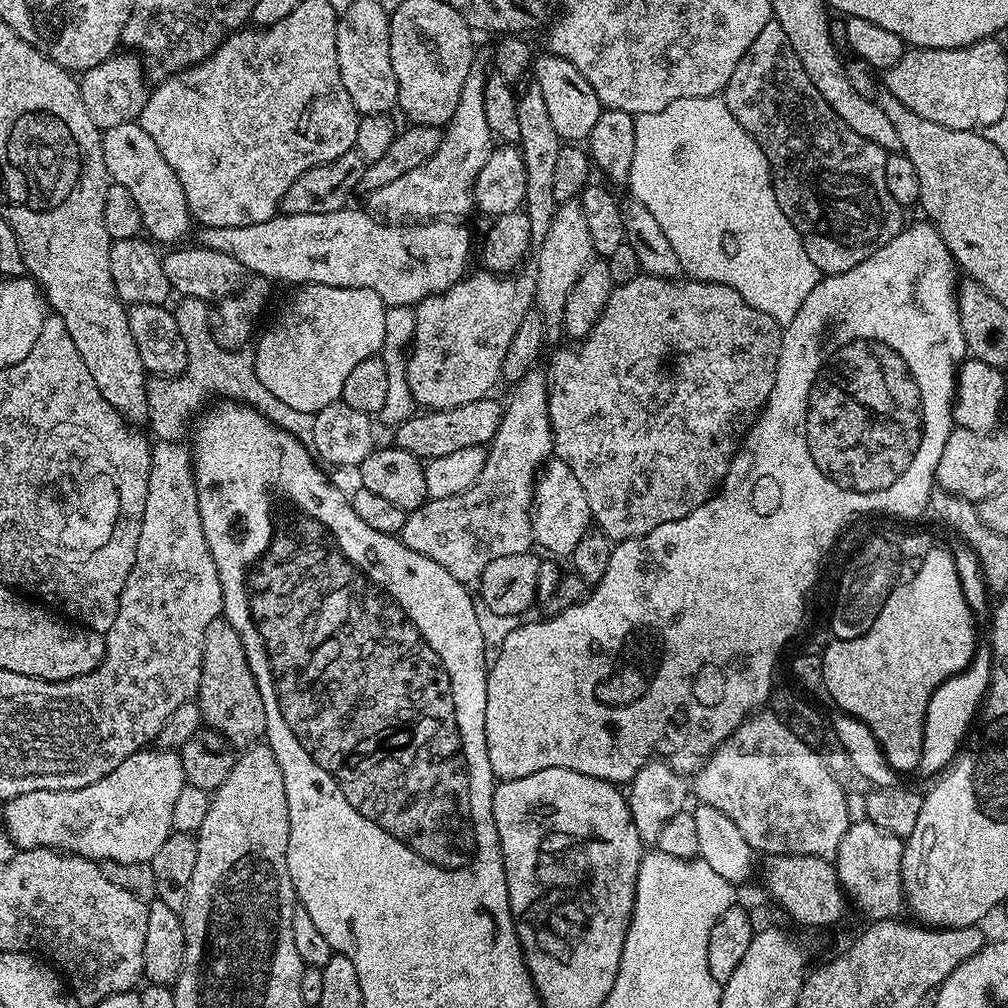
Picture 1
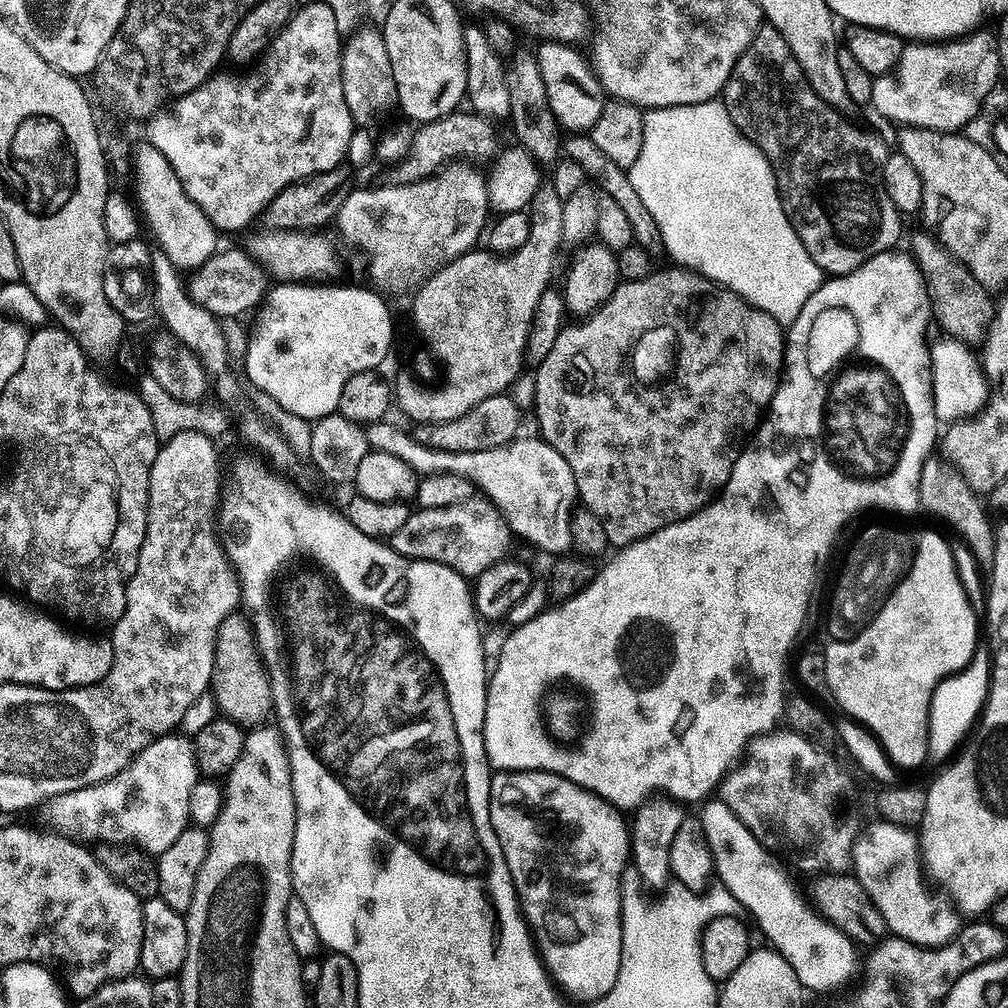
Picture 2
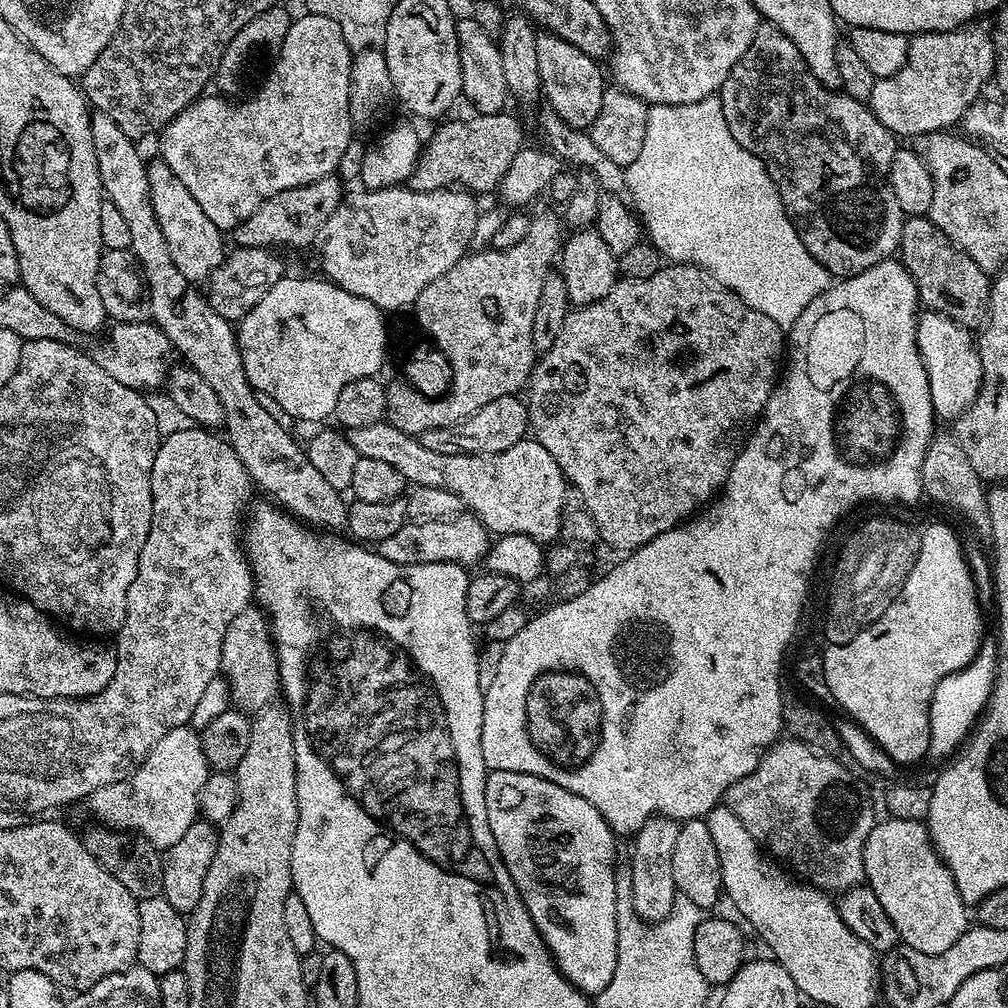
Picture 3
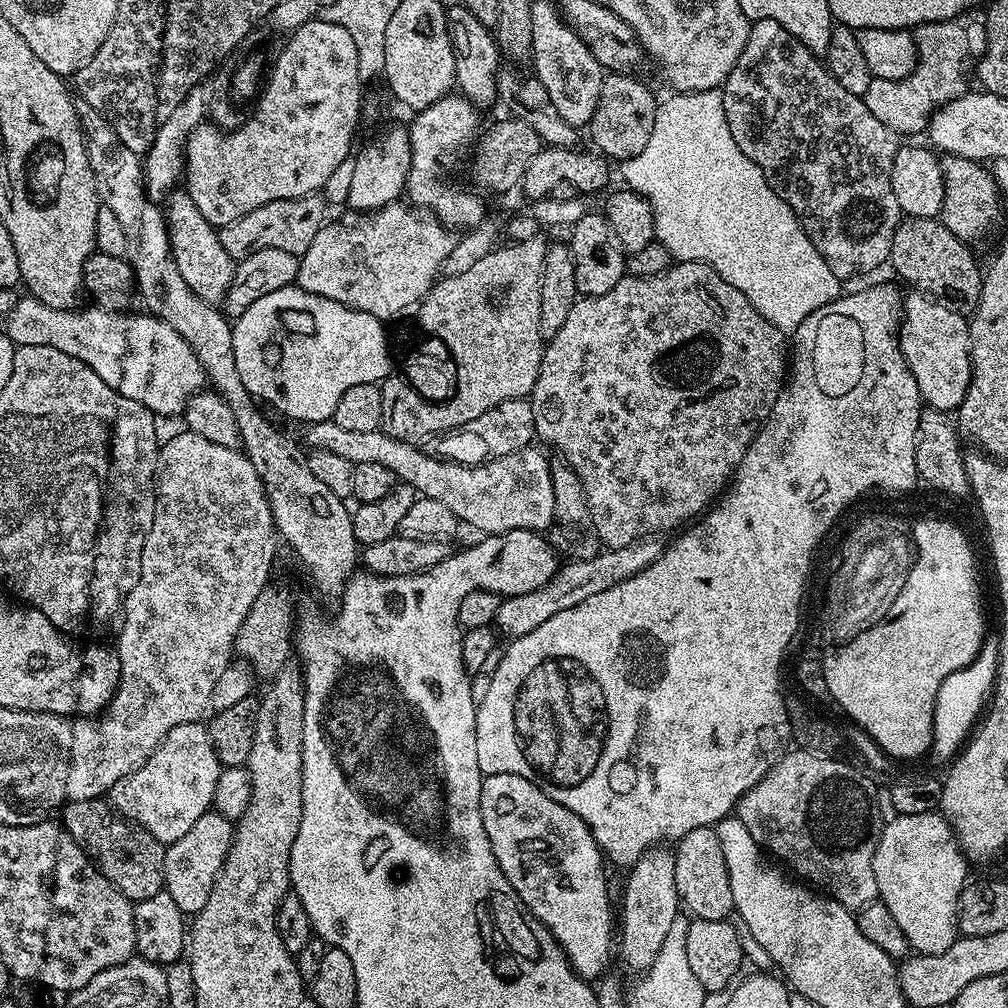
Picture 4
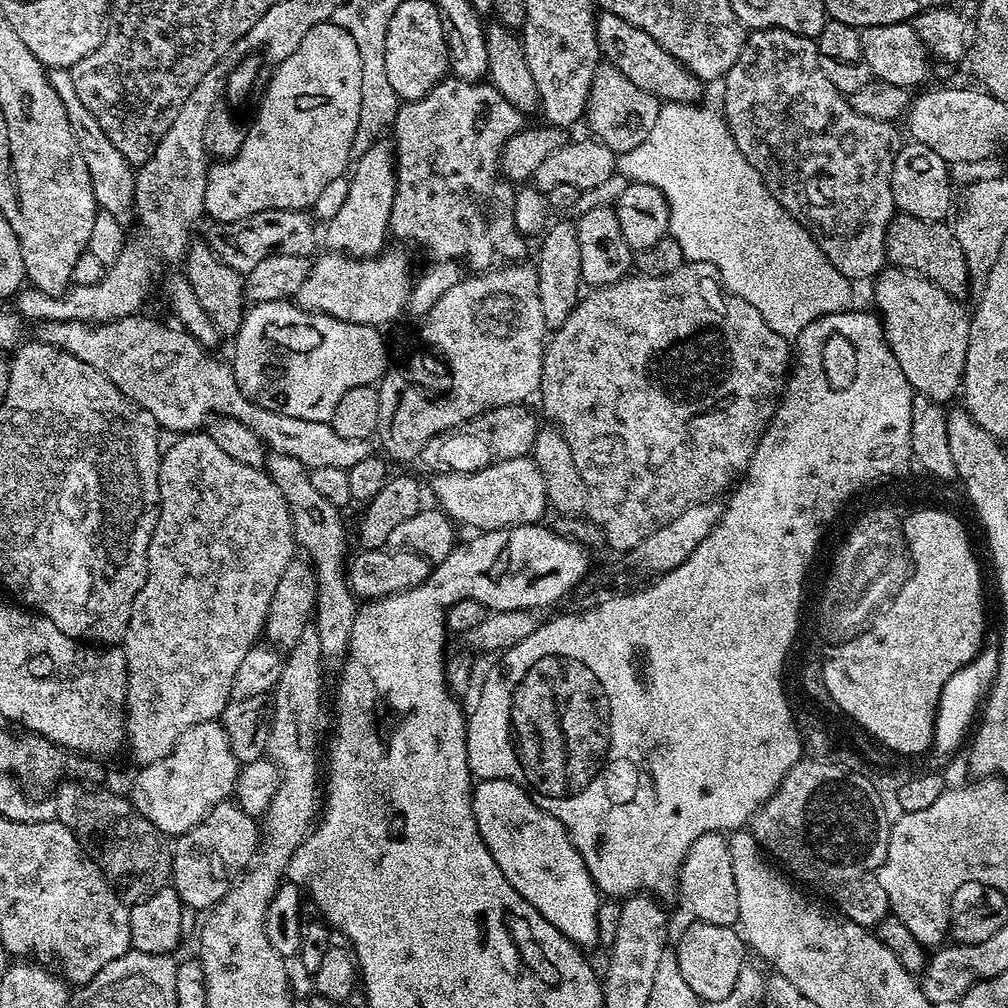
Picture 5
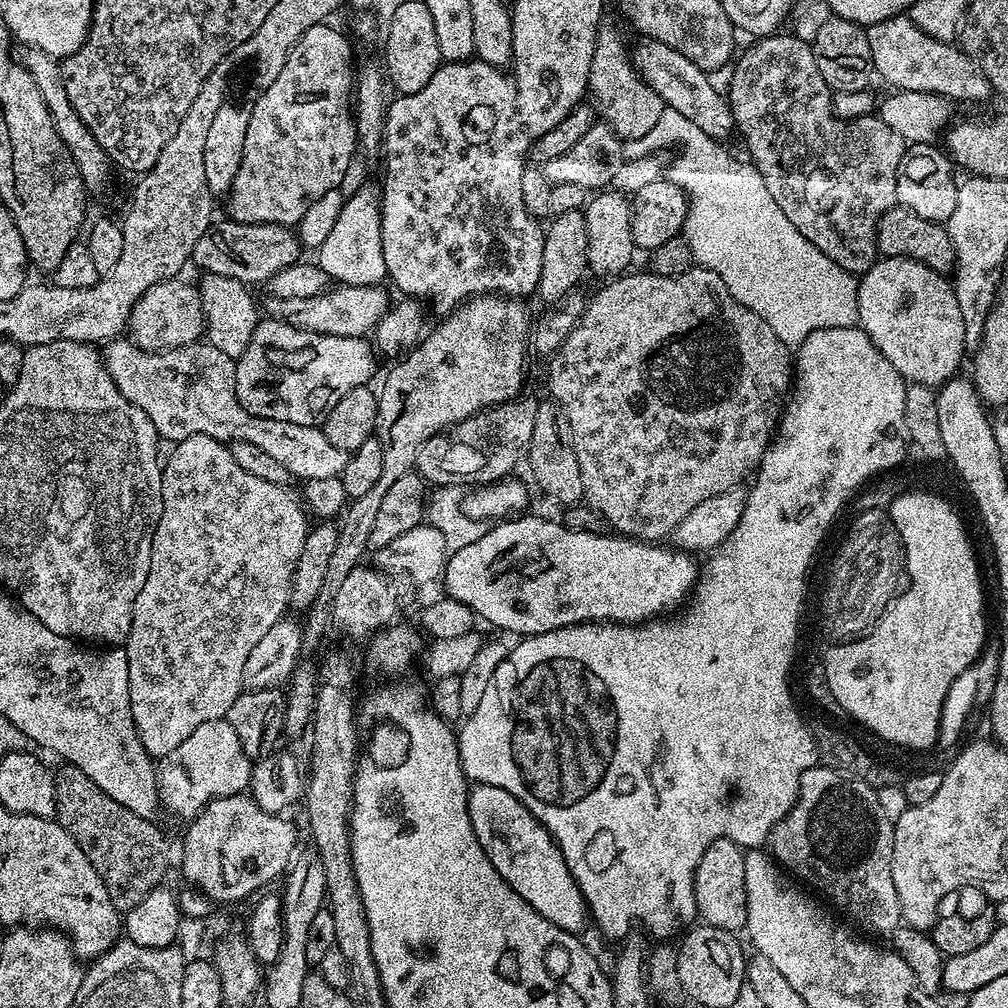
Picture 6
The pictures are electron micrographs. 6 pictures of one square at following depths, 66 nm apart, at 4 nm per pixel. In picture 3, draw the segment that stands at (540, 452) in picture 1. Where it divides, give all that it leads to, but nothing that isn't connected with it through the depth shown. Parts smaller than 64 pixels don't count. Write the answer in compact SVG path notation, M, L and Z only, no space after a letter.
M456 514L449 519L409 519L402 530L378 545L380 555L399 564L462 564L473 566L485 559L490 533L477 516Z

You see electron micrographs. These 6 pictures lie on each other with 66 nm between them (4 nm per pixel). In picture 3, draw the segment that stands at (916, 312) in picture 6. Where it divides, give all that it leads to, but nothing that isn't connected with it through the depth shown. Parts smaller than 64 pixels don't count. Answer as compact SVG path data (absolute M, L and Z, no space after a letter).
M931 310L925 311L916 322L916 345L920 347L920 356L924 359L926 374L930 382L932 411L948 422L955 421L971 408L980 392L980 383L984 381L984 371L977 345L967 329L954 324L948 316Z

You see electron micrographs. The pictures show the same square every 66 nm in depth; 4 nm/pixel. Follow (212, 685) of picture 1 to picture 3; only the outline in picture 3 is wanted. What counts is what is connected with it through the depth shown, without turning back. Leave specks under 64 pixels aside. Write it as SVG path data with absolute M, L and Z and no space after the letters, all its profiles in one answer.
M249 606L242 609L234 618L234 622L226 626L226 634L222 638L220 672L228 682L228 695L231 703L242 713L255 714L277 699L280 692L280 671L276 661L276 649L272 643L270 625L259 607Z

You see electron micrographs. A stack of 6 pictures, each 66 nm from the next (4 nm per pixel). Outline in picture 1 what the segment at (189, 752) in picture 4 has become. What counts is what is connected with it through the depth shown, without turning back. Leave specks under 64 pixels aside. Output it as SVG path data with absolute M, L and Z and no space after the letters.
M141 750L134 754L130 754L130 758L126 758L126 762L121 762L119 766L114 766L114 770L110 770L110 774L106 778L102 778L98 782L90 782L90 786L71 788L70 790L34 790L30 794L15 796L12 800L7 801L7 803L3 805L3 835L7 836L9 840L14 841L19 848L55 848L59 851L67 852L69 856L81 856L87 860L94 860L97 862L101 860L113 860L114 862L122 862L123 864L149 863L154 858L154 854L158 854L158 849L162 846L162 842L166 842L168 835L174 831L173 820L175 803L178 802L178 796L186 785L179 751L152 751L153 750Z

